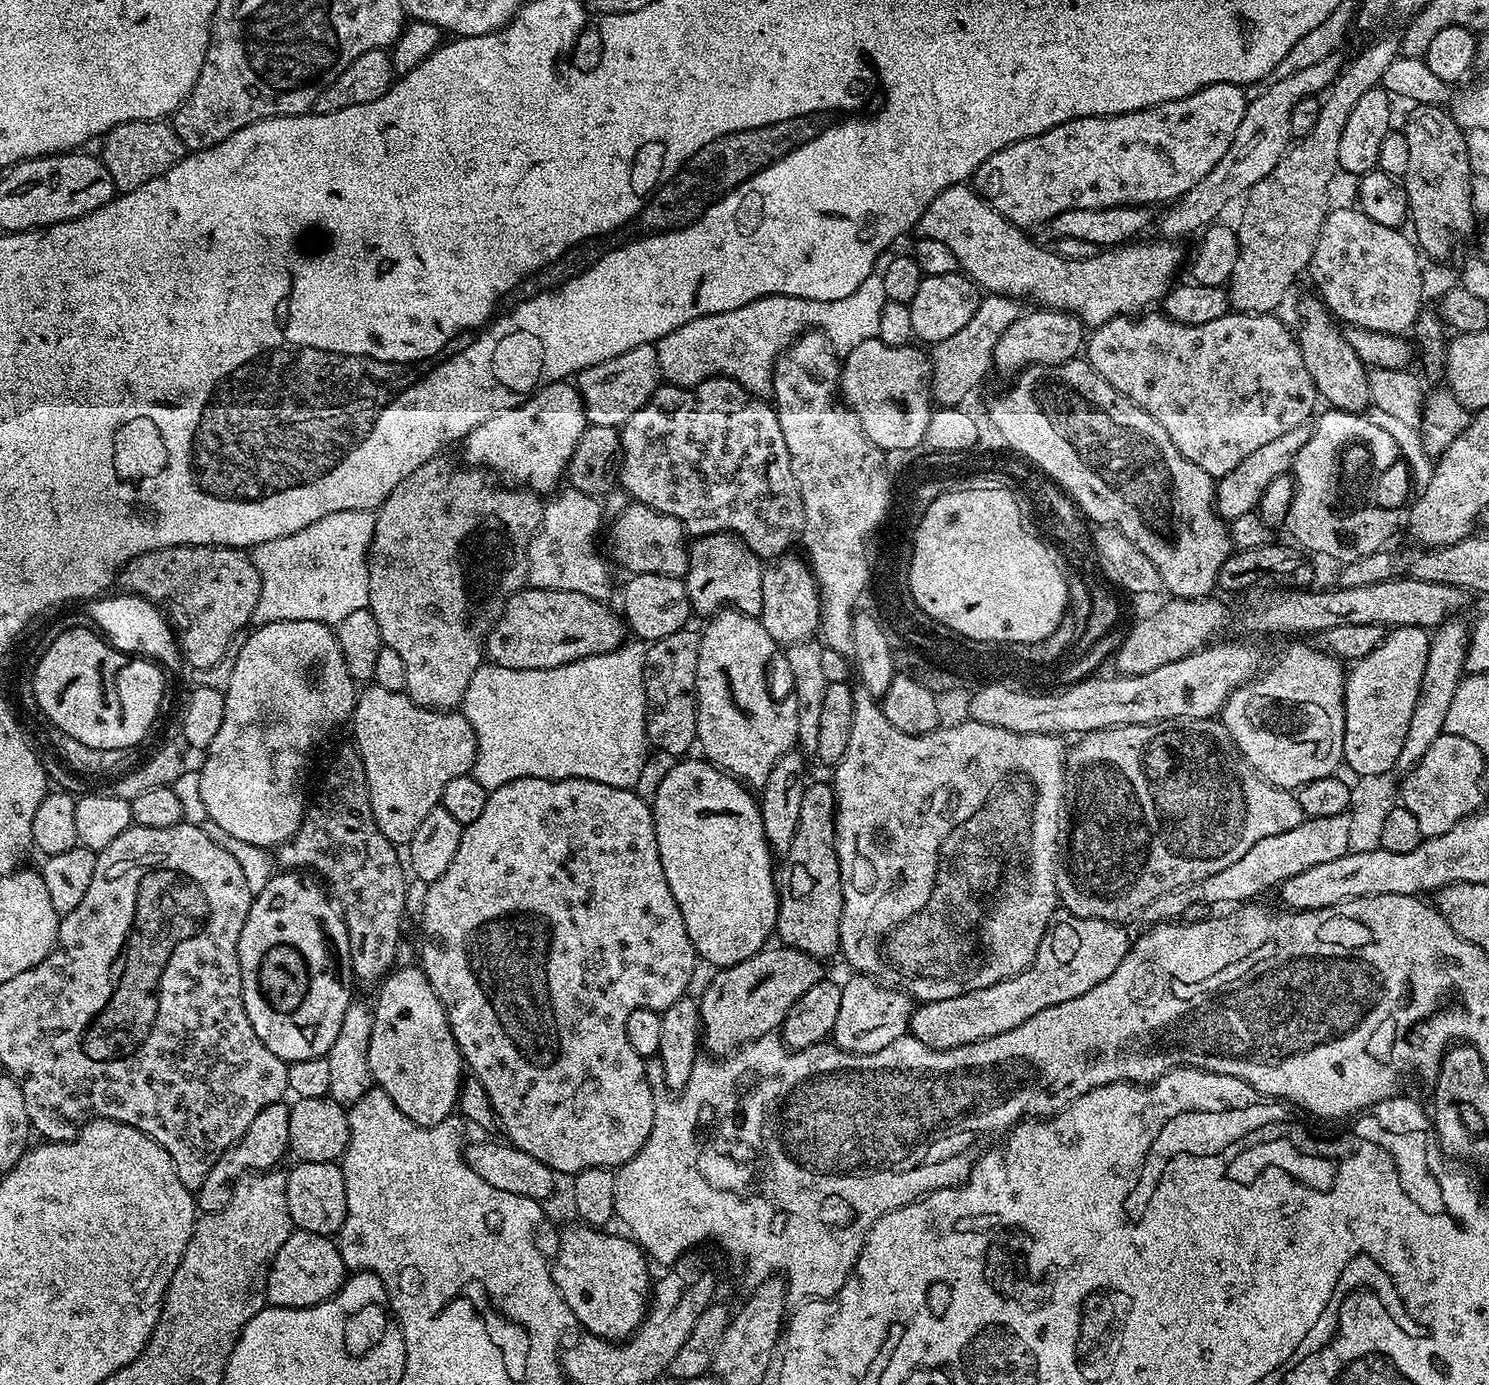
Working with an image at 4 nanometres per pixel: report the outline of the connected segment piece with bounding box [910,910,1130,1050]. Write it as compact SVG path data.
M1067 910L1056 911L1027 968L1002 982L994 982L994 986L982 986L982 990L967 992L958 998L921 1003L912 1014L911 1036L928 1048L938 1050L966 1046L1014 1030L1014 1026L1022 1026L1026 1018L1034 1018L1038 1010L1058 1006L1058 1002L1070 1002L1070 998L1094 990L1094 986L1110 978L1122 958L1126 958L1130 935L1124 928L1127 927L1111 924L1109 920L1082 918Z

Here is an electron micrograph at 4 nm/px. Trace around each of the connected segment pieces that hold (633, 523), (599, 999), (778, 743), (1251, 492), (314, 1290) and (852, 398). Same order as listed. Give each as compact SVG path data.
M635 502L629 503L629 508L617 518L612 524L612 556L625 568L625 573L635 574L641 572L642 574L666 574L667 576L678 576L683 578L688 573L688 549L690 547L689 541L686 539L684 525L678 522L678 518L662 514L658 510L648 508L645 504L637 504Z
M527 776L491 789L486 802L486 810L482 810L482 815L475 822L464 825L462 842L458 842L458 850L454 853L454 862L450 862L450 866L446 866L446 874L442 874L442 878L438 878L434 883L428 885L422 922L424 922L425 936L424 941L420 944L419 967L424 969L430 986L434 986L434 994L438 994L438 998L442 1002L444 1013L450 1022L450 1030L454 1034L454 1042L460 1048L463 1063L470 1069L475 1080L482 1082L482 1086L486 1090L496 1115L499 1131L502 1130L508 1135L505 1136L507 1143L526 1154L530 1154L530 1158L538 1158L538 1162L542 1162L557 1174L563 1174L563 1172L575 1174L587 1168L616 1170L626 1162L630 1162L630 1158L634 1158L638 1154L638 1150L642 1150L646 1138L650 1138L650 1130L654 1126L656 1103L654 1102L652 1087L648 1081L645 1057L634 1054L630 1041L626 1039L626 1018L630 1018L630 1014L634 1014L634 1010L649 1008L662 1013L670 1006L674 1006L674 1002L681 1000L689 991L688 983L691 982L692 975L696 972L696 964L698 965L698 957L690 942L690 934L686 934L686 926L682 922L682 910L678 910L678 902L674 902L674 894L670 894L670 886L666 882L666 874L662 870L662 862L658 854L656 827L649 801L642 799L633 789L606 786L602 782L594 782L586 778L547 780L546 778Z
M725 608L707 621L700 632L700 653L696 671L696 738L699 747L704 747L703 759L715 764L723 772L753 789L763 789L770 770L787 752L794 748L798 737L798 718L794 714L780 716L772 696L768 693L768 680L764 671L778 651L778 645L759 618L747 616L735 608Z
M1300 424L1294 430L1286 430L1286 434L1281 434L1279 438L1274 438L1271 442L1266 442L1260 449L1254 450L1254 454L1249 454L1230 474L1219 477L1215 481L1216 503L1214 505L1216 515L1225 522L1231 522L1241 514L1255 512L1260 507L1262 494L1266 494L1266 486L1274 482L1274 478L1289 475L1292 471L1292 463L1306 444L1312 433L1308 424Z
M293 1230L268 1271L266 1300L274 1308L309 1308L332 1299L345 1279L340 1245L332 1236Z
M867 340L846 353L840 366L839 399L850 411L856 413L860 429L866 434L866 438L870 438L870 442L874 442L874 446L878 446L885 454L908 452L911 448L921 447L926 430L930 426L934 411L930 391L932 361L923 347L916 347L920 346L886 346L886 342L881 340Z

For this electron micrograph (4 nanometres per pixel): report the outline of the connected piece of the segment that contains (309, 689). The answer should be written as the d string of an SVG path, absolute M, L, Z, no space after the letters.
M268 622L253 627L243 640L244 645L235 649L237 661L228 687L223 690L226 714L222 714L222 726L203 753L204 765L198 768L202 800L209 820L218 822L222 830L242 842L272 850L300 829L306 811L300 771L308 760L308 751L335 724L343 720L345 723L351 717L356 709L358 684L346 670L335 631L322 622Z

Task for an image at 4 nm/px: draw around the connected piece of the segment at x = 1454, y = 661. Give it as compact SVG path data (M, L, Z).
M1449 618L1431 633L1429 642L1429 661L1426 662L1425 674L1422 677L1421 690L1414 712L1411 715L1410 726L1407 727L1406 738L1402 744L1401 754L1398 755L1395 771L1407 774L1416 763L1430 750L1434 738L1438 738L1446 726L1446 714L1449 713L1450 702L1454 699L1460 681L1465 678L1464 663L1470 635L1469 625L1463 624L1460 618Z

